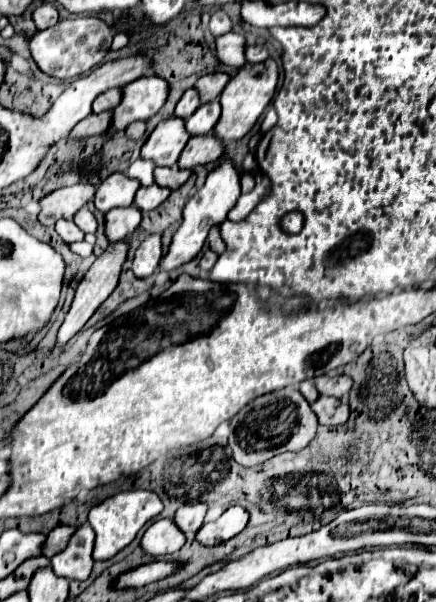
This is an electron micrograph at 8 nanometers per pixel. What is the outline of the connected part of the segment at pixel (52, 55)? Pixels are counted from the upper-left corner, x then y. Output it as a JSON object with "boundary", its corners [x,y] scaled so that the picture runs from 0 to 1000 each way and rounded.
{"boundary":[[[174,28],[174,32],[147,32],[101,51],[87,51],[69,68],[69,88],[87,111],[110,121],[142,131],[183,125],[206,118],[211,111],[229,108],[243,88],[252,85],[261,51],[252,42],[243,42],[225,28]]]}

